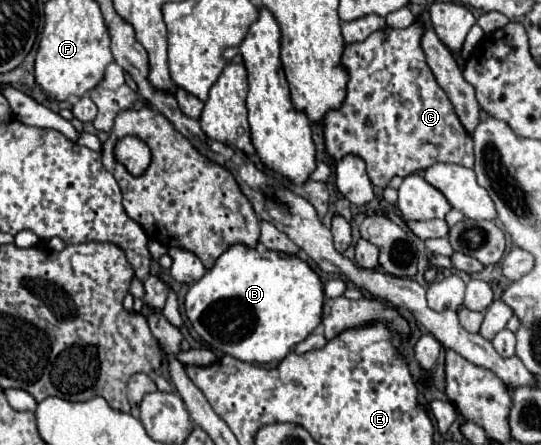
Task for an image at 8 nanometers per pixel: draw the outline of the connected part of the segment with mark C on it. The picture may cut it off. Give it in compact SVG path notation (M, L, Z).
M415 20L409 28L381 28L365 42L347 44L341 66L349 74L347 96L337 110L323 118L325 150L333 160L355 154L367 164L371 182L385 188L393 176L423 172L437 162L473 168L473 140L461 126L447 94L435 82L421 48L425 26Z

